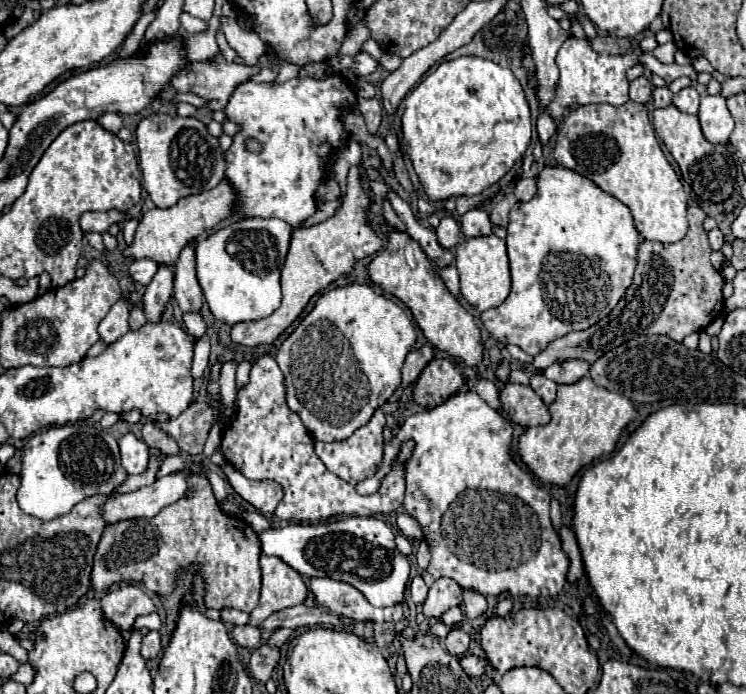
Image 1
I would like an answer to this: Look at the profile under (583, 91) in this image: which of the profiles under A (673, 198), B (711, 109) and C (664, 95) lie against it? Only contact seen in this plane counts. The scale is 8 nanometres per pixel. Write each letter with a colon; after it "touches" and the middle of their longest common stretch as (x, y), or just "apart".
A: touches (598, 103)
B: apart
C: apart

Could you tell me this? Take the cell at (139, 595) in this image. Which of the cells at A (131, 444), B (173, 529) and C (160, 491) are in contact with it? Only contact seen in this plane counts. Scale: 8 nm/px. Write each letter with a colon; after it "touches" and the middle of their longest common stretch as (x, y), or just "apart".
A: apart
B: touches (129, 583)
C: apart

